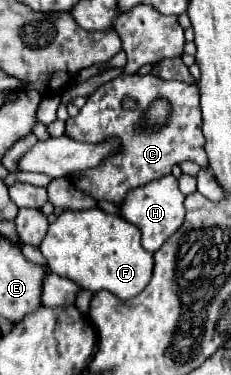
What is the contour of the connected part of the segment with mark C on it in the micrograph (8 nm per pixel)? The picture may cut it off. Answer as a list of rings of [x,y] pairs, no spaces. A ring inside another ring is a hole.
[[[124,74],[118,76],[104,86],[100,86],[92,96],[88,96],[86,104],[80,108],[76,118],[66,120],[66,136],[78,142],[102,142],[110,136],[118,136],[122,142],[122,152],[110,156],[100,168],[80,172],[80,178],[74,180],[74,186],[82,192],[90,194],[96,200],[108,200],[114,204],[122,204],[130,190],[146,186],[152,180],[164,178],[170,174],[174,164],[184,160],[192,160],[202,168],[208,166],[208,158],[204,152],[204,136],[200,130],[200,104],[198,104],[198,86],[162,80],[154,74]],[[130,96],[138,102],[136,110],[124,110],[122,100]],[[154,100],[168,100],[170,116],[166,124],[160,128],[146,128],[144,114],[152,106]]]

